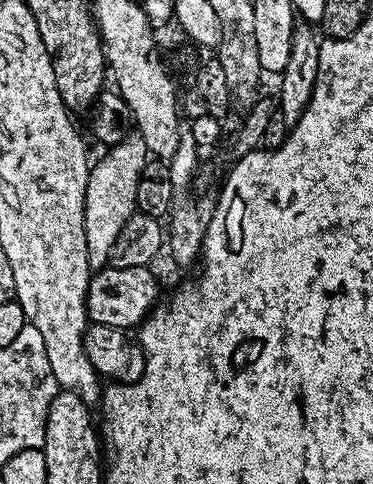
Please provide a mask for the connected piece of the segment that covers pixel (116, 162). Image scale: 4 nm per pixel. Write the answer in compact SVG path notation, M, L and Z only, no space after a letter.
M129 134L120 144L109 147L100 161L91 165L84 199L84 225L86 226L86 258L89 269L109 267L109 260L118 234L137 211L138 182L143 168L150 161L146 142L139 134Z

